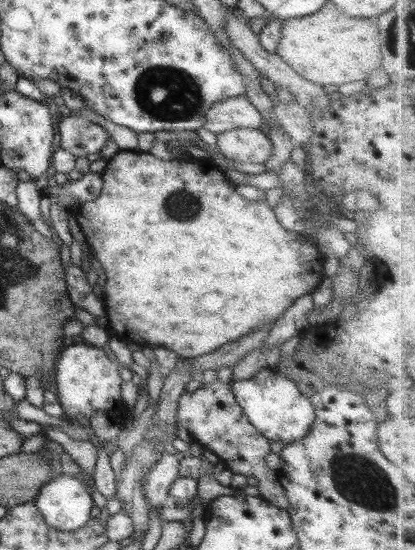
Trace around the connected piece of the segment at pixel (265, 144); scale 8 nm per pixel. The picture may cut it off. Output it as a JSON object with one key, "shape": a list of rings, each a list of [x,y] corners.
{"shape":[[[237,128],[215,135],[219,155],[234,162],[265,164],[272,145],[263,128]]]}

